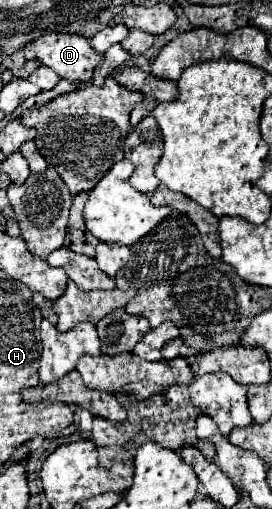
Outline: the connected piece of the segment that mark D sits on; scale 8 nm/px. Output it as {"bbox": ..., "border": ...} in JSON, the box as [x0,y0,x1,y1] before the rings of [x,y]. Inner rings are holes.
{"bbox":[23,33,103,85],"border":[[[45,33],[37,41],[27,43],[23,53],[27,59],[47,65],[61,79],[77,85],[91,81],[95,67],[103,63],[103,57],[93,51],[85,37],[69,33]]]}

